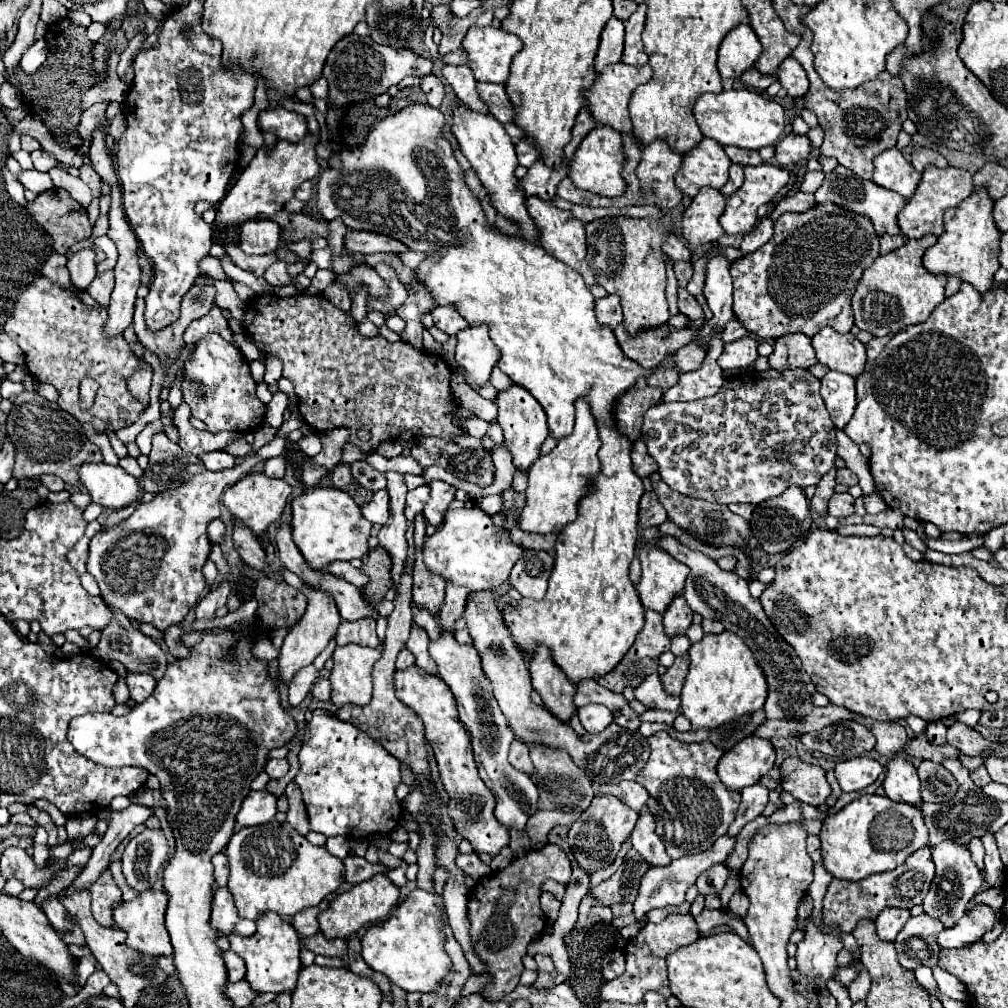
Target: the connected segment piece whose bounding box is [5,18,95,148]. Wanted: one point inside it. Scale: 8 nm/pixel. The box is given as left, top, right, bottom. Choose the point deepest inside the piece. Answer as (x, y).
(53, 94)

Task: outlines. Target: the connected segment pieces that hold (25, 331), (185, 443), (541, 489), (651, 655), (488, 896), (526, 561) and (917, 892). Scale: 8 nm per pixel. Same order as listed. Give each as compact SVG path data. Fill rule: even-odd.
M39 276L19 294L15 310L5 322L5 332L23 350L29 374L59 390L61 396L57 404L61 410L73 414L77 420L89 420L99 432L105 432L109 426L117 432L133 424L145 408L127 392L127 378L139 368L139 360L133 356L123 336L111 340L103 338L105 320L105 306L91 308L81 302L79 290L67 290ZM83 376L99 382L95 402L89 410L79 406L79 382ZM121 410L127 410L127 418L121 418Z
M181 404L175 410L175 428L179 430L179 446L183 446L183 450L199 456L205 452L213 452L213 450L221 450L225 444L229 444L231 440L235 440L237 436L241 436L239 432L223 432L223 434L207 434L203 430L195 430L189 424L189 416L191 412L187 410L187 404Z
M585 398L575 400L575 428L569 436L561 438L557 446L547 454L539 456L529 468L529 486L527 486L527 502L519 518L519 526L527 532L549 534L561 532L567 522L571 522L579 512L579 500L589 492L591 476L601 472L599 452L601 438L597 430L595 416L591 414L591 406Z
M653 610L645 612L645 626L639 632L635 644L619 662L619 666L597 682L617 694L623 694L625 688L639 688L639 684L659 668L659 656L669 650L671 640L663 634L661 614Z
M547 844L541 850L533 850L523 858L515 858L505 870L495 872L483 878L475 890L469 894L467 914L469 914L469 934L473 940L473 950L477 958L487 966L487 974L491 974L491 982L479 992L489 1002L497 1002L505 998L519 984L519 976L523 972L521 958L527 952L529 942L537 940L545 926L545 916L539 906L539 886L543 880L557 880L567 884L571 876L571 864L565 852Z
M525 550L511 570L509 584L525 598L541 600L547 592L547 580L553 570L553 556L545 550Z
M921 848L891 872L879 872L857 882L835 878L831 880L827 894L823 898L823 920L829 926L837 926L843 934L849 934L861 918L875 920L877 914L887 906L895 906L895 908L919 906L925 894L929 892L933 876L935 876L935 864L931 860L931 848Z

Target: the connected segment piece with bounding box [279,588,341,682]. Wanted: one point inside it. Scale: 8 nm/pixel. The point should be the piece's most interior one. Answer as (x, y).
(308, 638)

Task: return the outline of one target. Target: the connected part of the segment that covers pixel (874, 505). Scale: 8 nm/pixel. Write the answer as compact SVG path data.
M877 492L865 496L863 500L865 500L865 510L867 510L867 514L879 514L879 512L883 512L883 510L887 508L887 504L883 502L883 498L881 498Z

